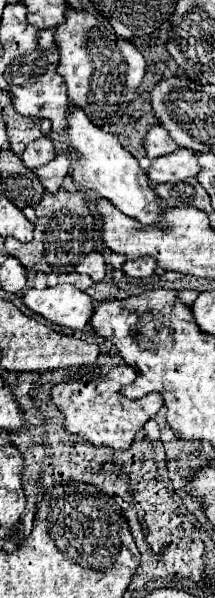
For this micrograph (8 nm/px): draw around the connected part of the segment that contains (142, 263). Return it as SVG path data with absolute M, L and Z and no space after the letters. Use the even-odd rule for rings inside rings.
M136 258L136 260L128 260L124 266L122 266L124 274L126 276L132 276L132 278L146 278L146 276L152 276L154 270L156 270L156 260L154 258Z

